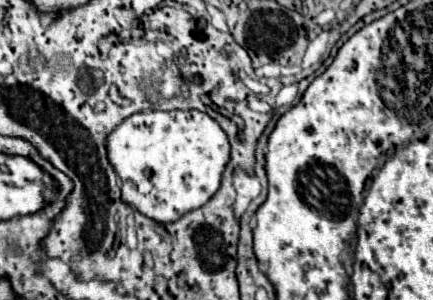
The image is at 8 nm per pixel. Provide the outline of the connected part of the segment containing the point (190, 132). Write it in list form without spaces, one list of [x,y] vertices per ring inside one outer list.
[[[154,110],[126,118],[108,136],[108,158],[122,178],[122,200],[156,222],[176,222],[190,210],[204,206],[220,188],[222,172],[230,160],[230,142],[216,120],[198,110]]]

